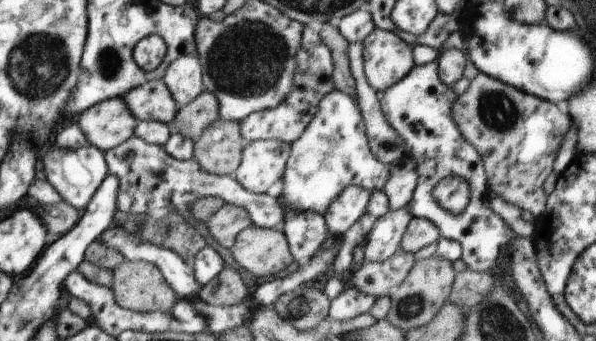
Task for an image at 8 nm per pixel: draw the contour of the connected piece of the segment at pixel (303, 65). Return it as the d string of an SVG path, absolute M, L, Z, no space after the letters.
M309 27L303 29L295 60L296 70L292 75L294 87L289 99L285 99L285 103L280 103L273 109L253 112L239 121L245 143L253 140L281 140L291 144L303 133L308 121L316 112L320 99L334 90L329 48L321 41L320 35Z

